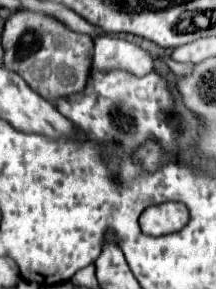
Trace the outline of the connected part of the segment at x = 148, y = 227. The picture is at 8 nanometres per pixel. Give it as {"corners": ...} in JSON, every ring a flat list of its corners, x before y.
{"corners":[[181,202,149,206,139,218,141,232,149,236,165,236,179,232,187,226,187,222,189,222,189,210]]}

